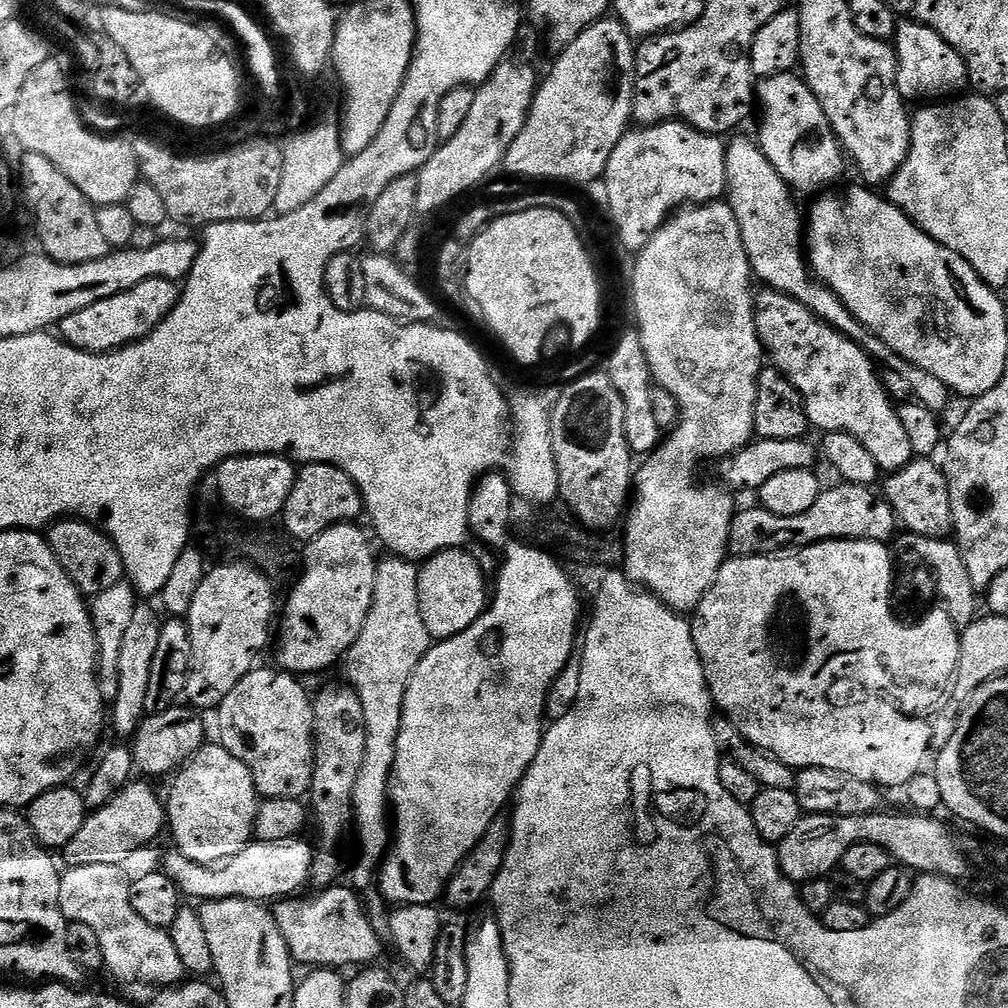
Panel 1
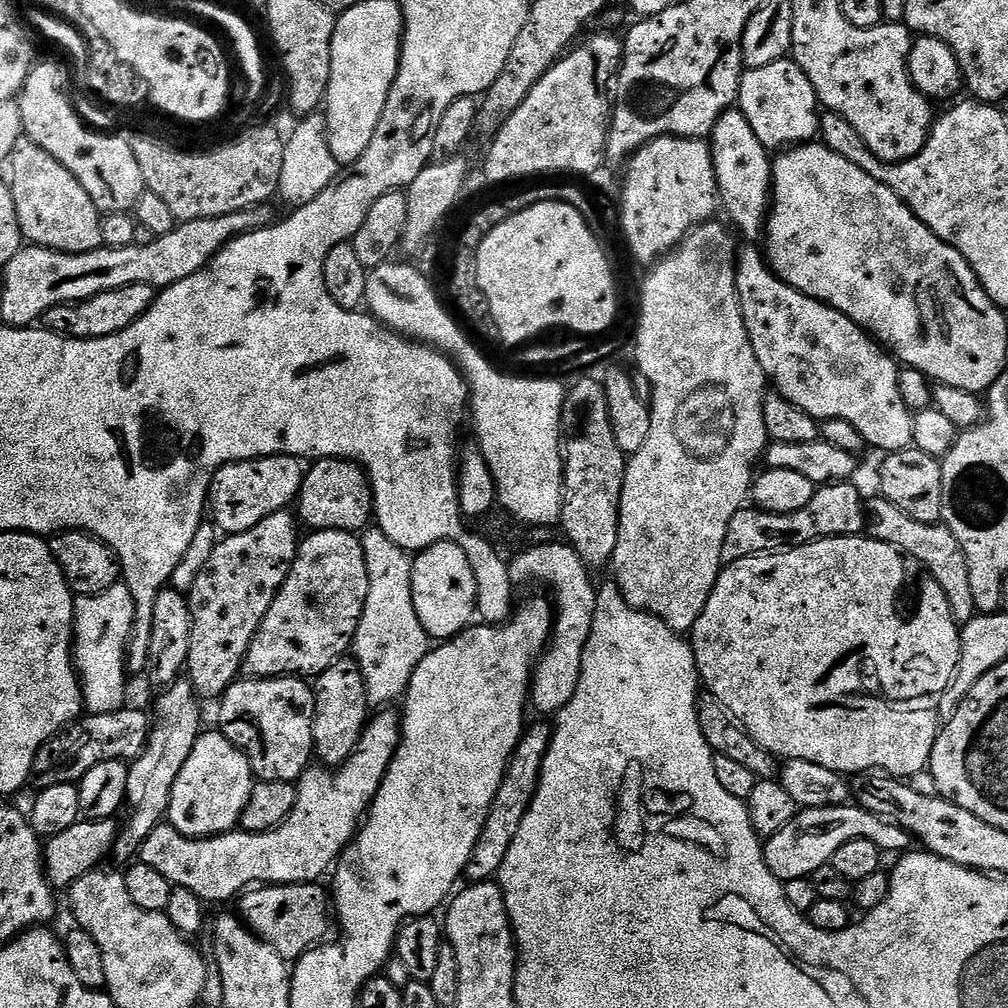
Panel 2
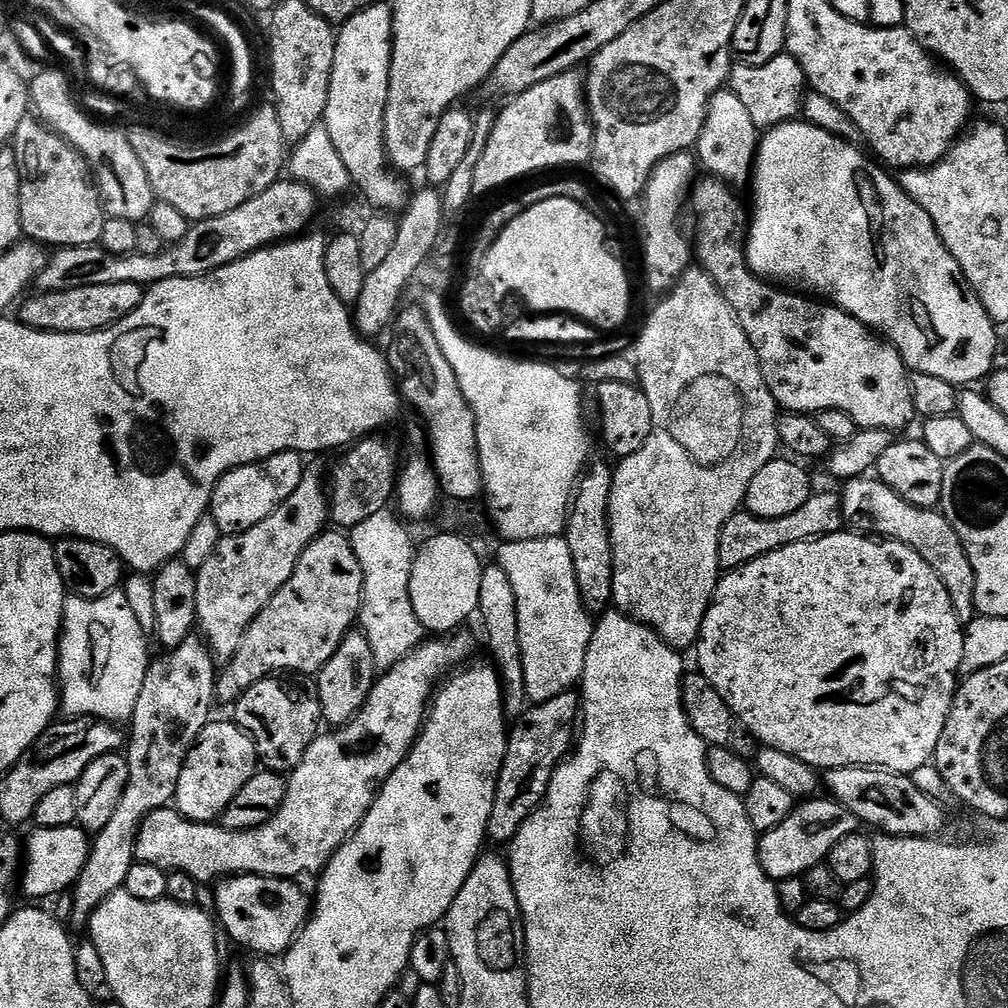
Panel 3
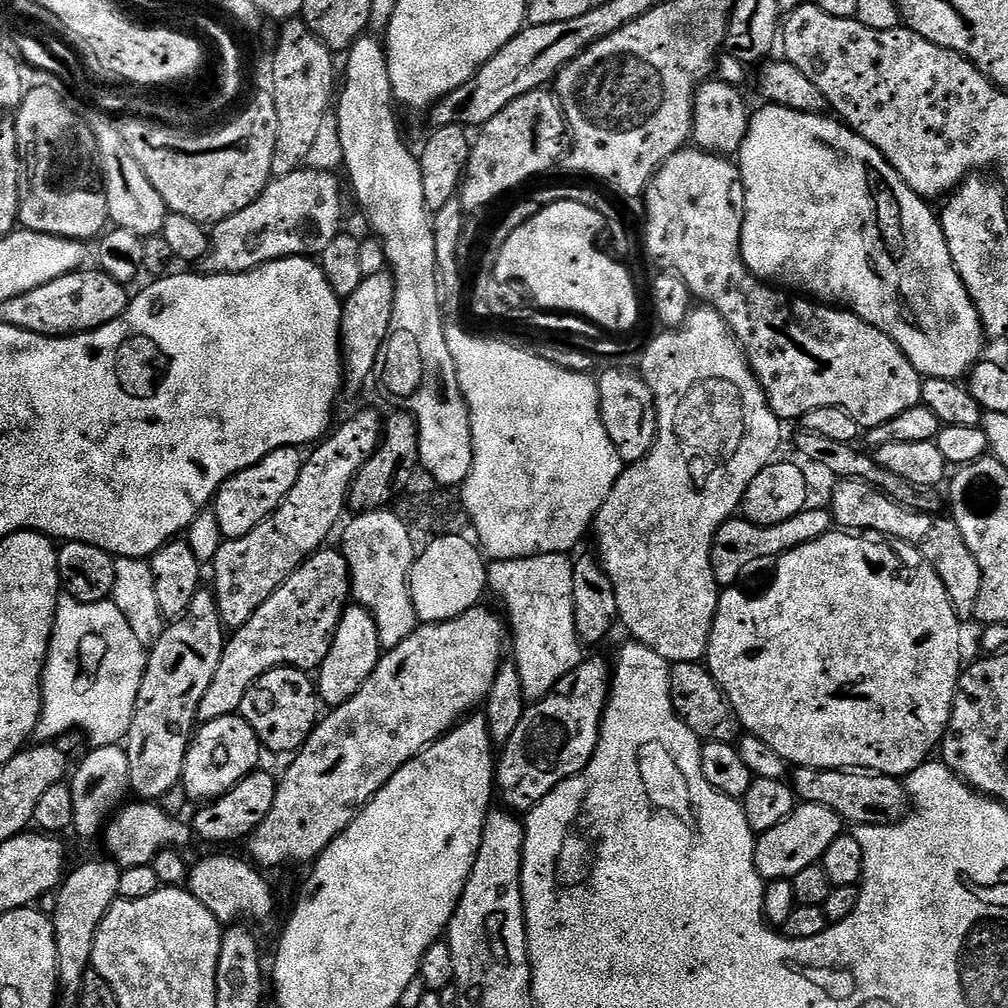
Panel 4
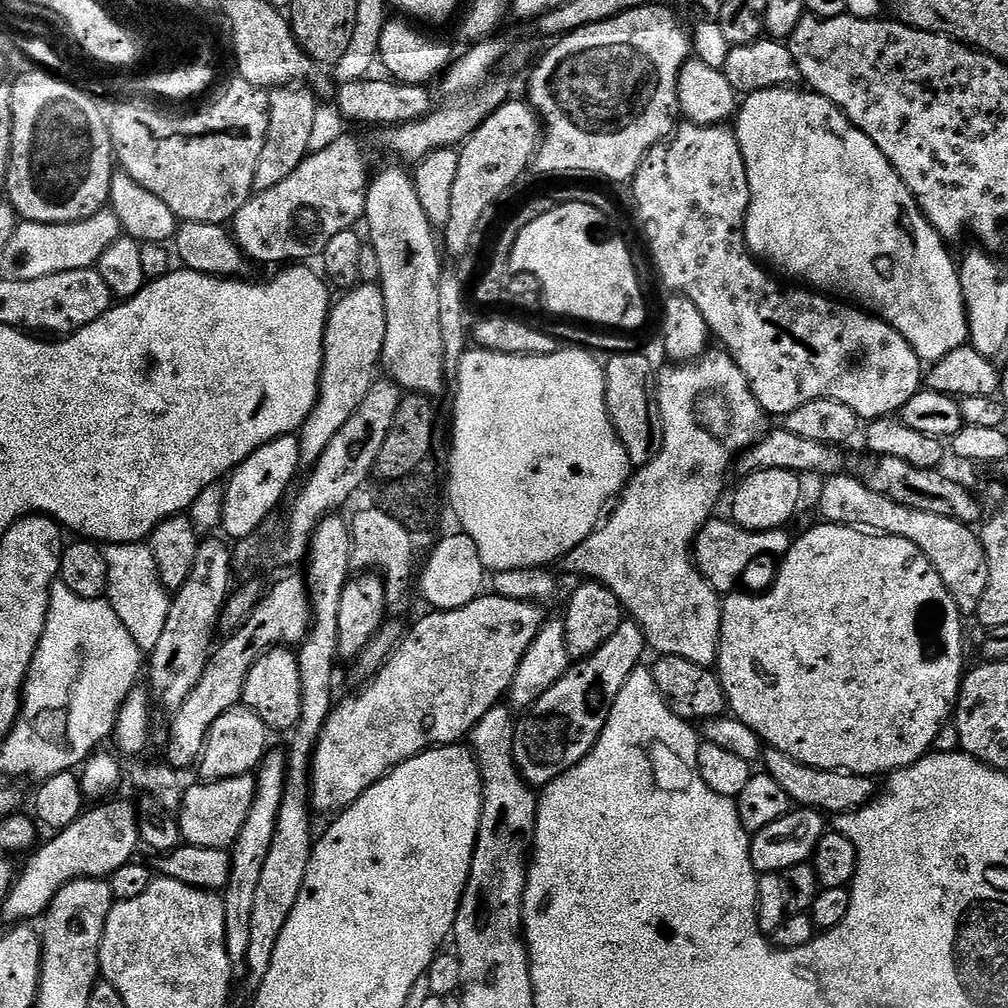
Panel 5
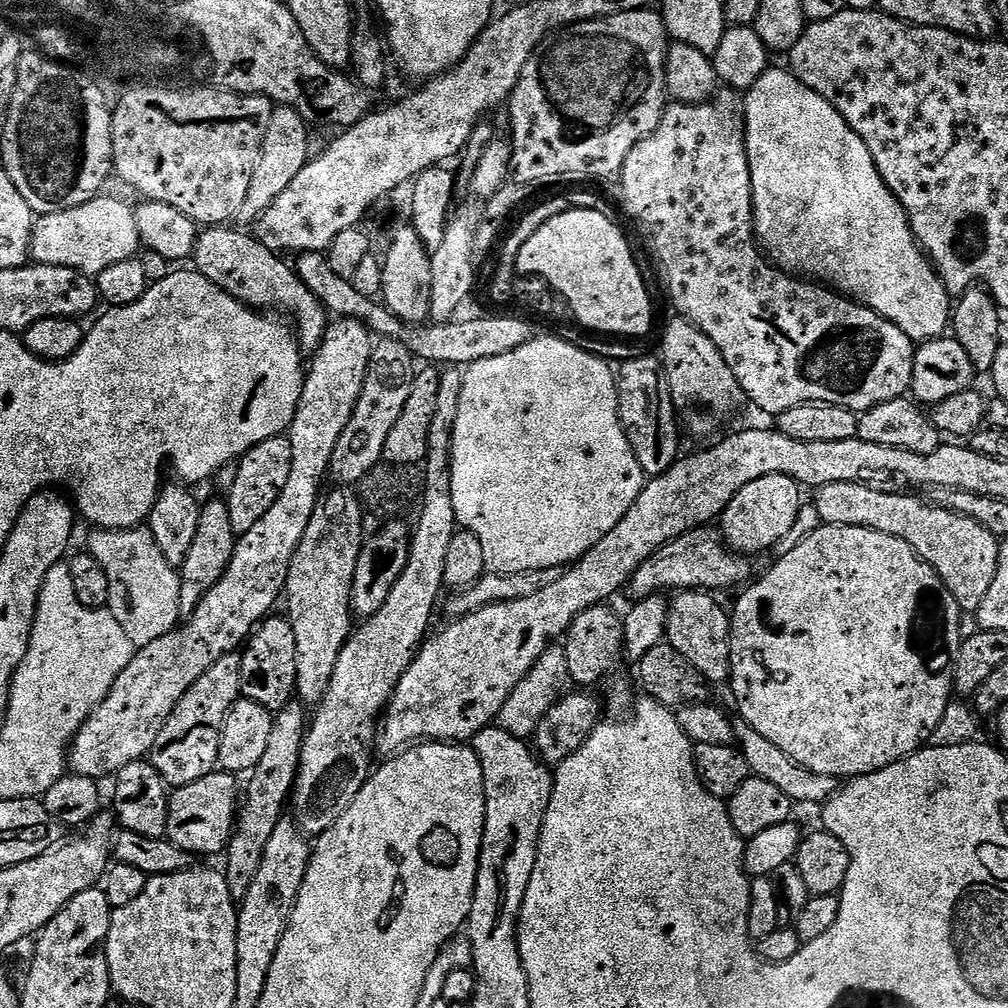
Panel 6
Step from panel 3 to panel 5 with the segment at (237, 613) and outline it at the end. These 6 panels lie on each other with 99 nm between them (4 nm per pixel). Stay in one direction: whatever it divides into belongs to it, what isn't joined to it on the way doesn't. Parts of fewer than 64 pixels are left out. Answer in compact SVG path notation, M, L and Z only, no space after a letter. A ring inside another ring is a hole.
M387 378L377 379L370 386L366 398L362 398L362 406L350 414L350 422L334 434L330 446L322 454L319 462L311 465L308 481L300 488L296 497L291 497L287 505L288 517L284 524L277 528L269 527L247 540L239 541L234 548L234 564L237 569L248 568L251 564L277 564L284 568L287 564L296 564L305 559L308 547L312 545L312 531L330 515L339 513L340 507L367 482L373 475L378 458L378 450L382 450L382 442L386 442L386 434L390 430L390 422L394 422L394 414L398 410L398 402L402 395Z

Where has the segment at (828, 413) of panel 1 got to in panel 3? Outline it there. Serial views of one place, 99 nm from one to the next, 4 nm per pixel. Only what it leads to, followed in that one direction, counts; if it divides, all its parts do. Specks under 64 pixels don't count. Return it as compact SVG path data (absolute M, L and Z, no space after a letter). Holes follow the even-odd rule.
M715 178L697 179L690 193L690 208L696 215L694 256L699 267L710 274L718 290L736 311L746 338L754 346L768 383L768 389L777 405L788 412L815 414L833 408L854 418L857 429L881 428L893 434L917 419L910 394L910 369L898 350L872 329L858 322L849 312L844 312L828 302L817 302L804 294L773 286L756 276L748 266L746 237L750 223L746 204L735 196L733 189Z

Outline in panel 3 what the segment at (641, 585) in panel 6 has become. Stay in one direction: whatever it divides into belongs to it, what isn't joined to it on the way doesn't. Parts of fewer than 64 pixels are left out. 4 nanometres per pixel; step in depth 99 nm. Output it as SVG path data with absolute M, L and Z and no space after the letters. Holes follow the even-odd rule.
M817 491L806 502L806 506L802 506L802 510L794 510L794 514L786 514L786 518L767 520L741 510L728 519L726 526L722 526L722 538L718 542L720 566L721 569L731 570L779 548L807 540L817 540L819 536L829 536L844 527L844 510L835 491L833 493Z

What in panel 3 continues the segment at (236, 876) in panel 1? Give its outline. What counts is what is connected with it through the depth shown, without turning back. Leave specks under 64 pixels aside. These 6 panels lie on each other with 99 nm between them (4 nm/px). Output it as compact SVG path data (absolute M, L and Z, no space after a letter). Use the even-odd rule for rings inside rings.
M460 635L425 639L413 652L406 654L402 662L387 669L377 679L362 710L349 724L341 724L335 730L317 735L316 741L306 750L302 762L287 777L288 789L282 806L262 826L235 832L216 822L196 824L172 806L159 808L142 822L136 839L137 861L142 864L153 864L167 873L185 872L200 886L215 885L226 876L273 876L290 880L308 876L311 872L323 872L332 855L348 841L348 837L364 821L385 780L390 778L390 774L394 774L394 770L398 770L398 766L402 766L408 752L420 739L420 730L424 726L430 701L442 677L467 661L464 659L472 652L472 640L468 636Z

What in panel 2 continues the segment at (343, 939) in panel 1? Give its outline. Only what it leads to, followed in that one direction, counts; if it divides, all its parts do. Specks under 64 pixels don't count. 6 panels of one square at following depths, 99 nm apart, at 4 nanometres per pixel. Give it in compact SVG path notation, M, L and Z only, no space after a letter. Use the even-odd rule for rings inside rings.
M313 882L310 884L266 884L253 887L239 897L238 915L255 936L260 937L270 946L274 946L274 950L278 950L278 954L282 954L284 960L295 962L305 956L311 948L329 939L328 927L331 924L333 927L334 924L334 900L329 889L327 892L322 885L323 883Z

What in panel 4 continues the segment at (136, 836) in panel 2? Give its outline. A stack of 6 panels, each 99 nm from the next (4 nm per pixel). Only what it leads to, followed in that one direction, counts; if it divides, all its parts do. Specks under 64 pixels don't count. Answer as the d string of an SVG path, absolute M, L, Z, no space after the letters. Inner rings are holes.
M201 590L194 594L188 609L171 621L151 646L126 741L130 788L140 795L137 797L141 801L159 801L159 796L181 783L188 747L198 727L198 706L214 679L218 662L222 662L225 643L226 629L220 621L216 593ZM111 859L88 860L85 864L80 864L76 869L69 871L65 875L58 891L55 893L56 909L51 909L50 915L54 934L56 935L56 945L58 946L58 988L61 993L64 992L72 998L79 997L80 987L82 986L83 976L88 969L92 968L92 955L94 954L94 938L102 918L110 910L110 906L115 904L120 891L118 882L120 881L121 867Z

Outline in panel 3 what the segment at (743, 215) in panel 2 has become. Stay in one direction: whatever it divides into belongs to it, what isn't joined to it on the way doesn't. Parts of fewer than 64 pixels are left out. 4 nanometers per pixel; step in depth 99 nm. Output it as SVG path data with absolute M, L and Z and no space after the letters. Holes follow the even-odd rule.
M731 90L715 92L708 103L708 113L698 138L694 155L699 167L709 177L724 181L729 186L747 185L754 176L756 149L762 139L754 118L750 118L746 105Z

